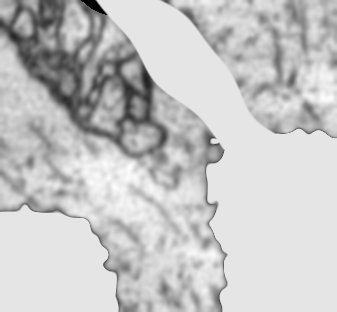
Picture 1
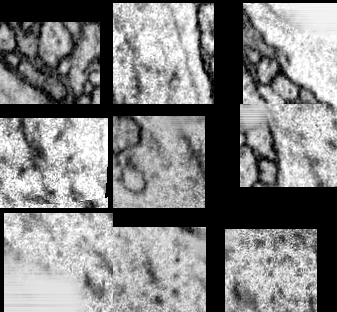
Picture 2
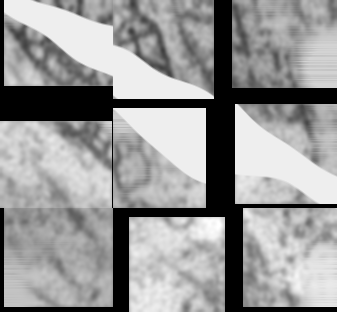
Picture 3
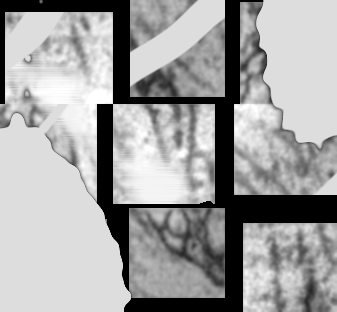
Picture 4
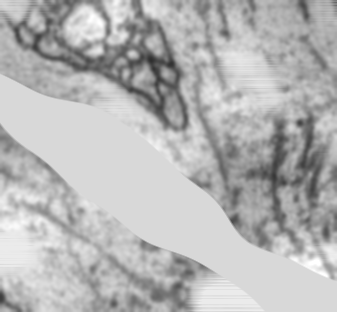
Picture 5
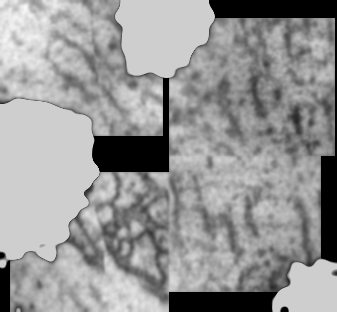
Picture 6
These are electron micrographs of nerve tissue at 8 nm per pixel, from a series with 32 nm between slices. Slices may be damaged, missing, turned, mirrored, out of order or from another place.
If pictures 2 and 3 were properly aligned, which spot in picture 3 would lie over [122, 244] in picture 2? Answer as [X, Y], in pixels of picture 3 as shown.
[40, 170]

